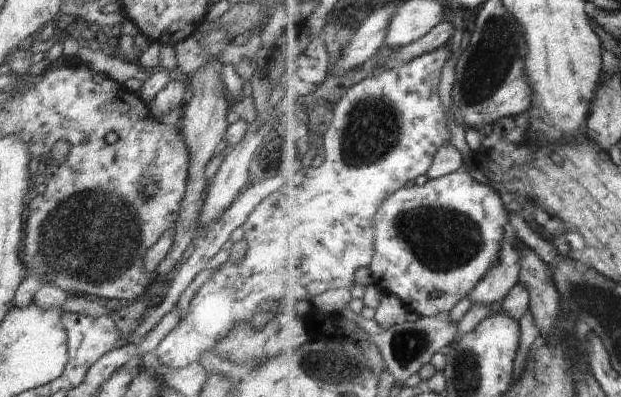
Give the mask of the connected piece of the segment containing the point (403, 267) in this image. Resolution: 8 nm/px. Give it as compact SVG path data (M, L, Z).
M458 171L439 179L429 179L422 186L414 186L408 189L400 189L394 193L379 210L376 219L376 250L375 259L370 265L373 270L374 284L384 293L399 296L405 303L408 311L415 311L421 316L438 316L445 312L455 309L459 301L469 297L474 289L482 283L483 279L489 275L491 268L498 263L502 255L502 247L505 244L506 237L510 232L511 212L507 209L506 202L503 201L502 194L493 189L489 183L483 184L474 179L469 173Z

